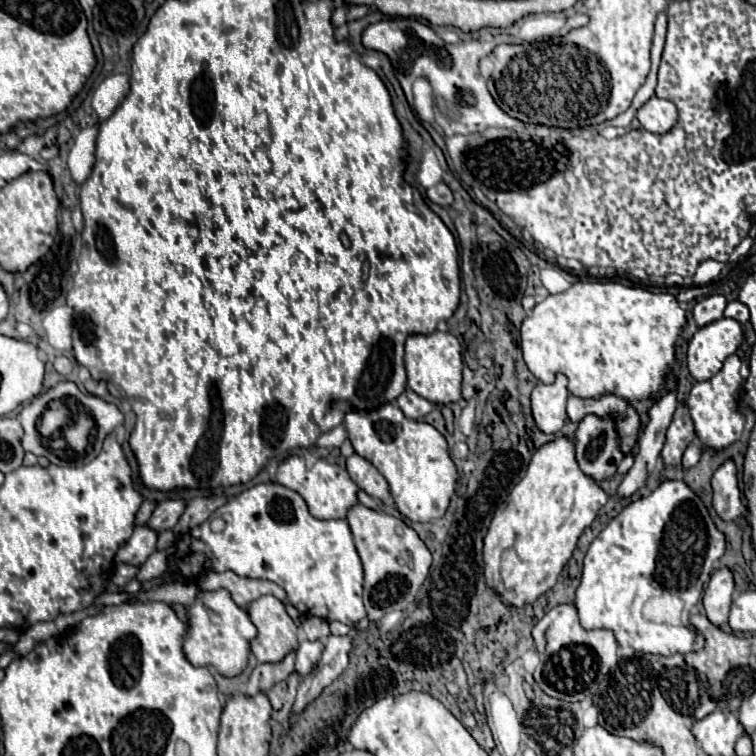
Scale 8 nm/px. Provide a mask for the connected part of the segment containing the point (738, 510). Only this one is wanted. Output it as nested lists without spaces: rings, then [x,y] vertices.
[[[728,458],[712,476],[714,490],[714,508],[724,520],[734,520],[744,514],[746,506],[742,504],[742,494],[738,488],[738,470],[732,458]]]

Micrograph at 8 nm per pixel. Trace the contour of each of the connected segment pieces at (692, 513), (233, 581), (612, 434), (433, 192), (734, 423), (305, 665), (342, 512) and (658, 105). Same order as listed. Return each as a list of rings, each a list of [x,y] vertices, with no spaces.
[[[664,480],[654,492],[630,502],[610,524],[596,536],[584,558],[582,582],[576,590],[576,608],[580,624],[584,628],[608,628],[614,632],[620,646],[632,646],[634,650],[672,656],[688,654],[694,650],[696,632],[686,626],[656,624],[642,616],[642,606],[652,596],[660,596],[664,590],[678,590],[680,598],[696,602],[704,584],[710,580],[714,564],[726,550],[726,536],[710,518],[702,498],[684,480]]]
[[[232,570],[226,572],[208,572],[206,576],[202,576],[200,580],[200,590],[218,590],[218,588],[226,588],[234,602],[238,602],[238,606],[244,607],[250,604],[252,600],[262,595],[274,594],[278,600],[286,598],[286,592],[274,584],[270,580],[254,580],[254,578],[242,578],[238,574],[234,574]]]
[[[588,414],[586,418],[582,418],[574,434],[576,458],[582,472],[598,482],[612,478],[616,474],[616,466],[624,456],[624,452],[620,450],[616,420],[618,416],[598,418],[596,414]]]
[[[438,182],[436,186],[428,188],[426,194],[428,194],[428,198],[430,198],[432,202],[436,202],[436,204],[440,204],[440,206],[450,206],[450,204],[454,202],[454,194],[452,194],[452,190],[446,186],[446,182]]]
[[[732,354],[730,358],[726,358],[722,370],[714,378],[704,380],[704,382],[696,382],[694,388],[690,390],[690,396],[686,402],[690,408],[690,416],[694,420],[696,436],[706,448],[726,448],[742,436],[746,416],[740,412],[740,404],[738,404],[740,402],[740,388],[742,388],[740,364],[742,364],[740,358],[736,354]]]
[[[300,640],[300,646],[296,650],[296,672],[306,676],[318,662],[320,654],[324,650],[322,640]]]
[[[288,456],[284,462],[280,462],[276,480],[286,488],[296,490],[306,500],[310,514],[320,520],[346,518],[348,508],[356,502],[358,486],[350,480],[348,472],[342,466],[338,466],[336,462],[328,462],[326,458],[320,458],[312,468],[306,468],[306,460],[302,456]]]
[[[652,96],[640,110],[638,120],[642,128],[654,134],[664,134],[676,124],[676,106],[670,100],[662,100],[658,96]]]

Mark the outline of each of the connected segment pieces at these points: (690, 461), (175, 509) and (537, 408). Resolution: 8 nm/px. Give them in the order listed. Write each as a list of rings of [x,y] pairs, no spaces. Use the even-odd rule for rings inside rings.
[[[689,445],[682,457],[683,468],[688,469],[696,465],[704,450],[705,448],[701,445]]]
[[[170,498],[170,500],[164,500],[156,506],[152,518],[148,520],[148,526],[150,528],[156,528],[158,532],[164,532],[164,530],[170,530],[176,526],[178,518],[182,516],[182,510],[186,510],[186,502],[180,500],[180,498]]]
[[[556,374],[554,384],[538,382],[532,390],[532,416],[536,420],[536,426],[546,434],[558,432],[566,422],[566,384],[566,376]]]

